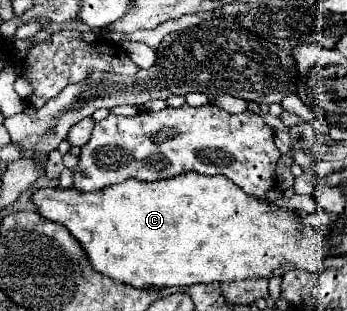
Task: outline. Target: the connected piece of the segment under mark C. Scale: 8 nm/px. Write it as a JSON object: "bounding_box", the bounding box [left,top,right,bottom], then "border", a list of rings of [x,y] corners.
{"bounding_box":[33,172,323,288],"border":[[[183,172],[169,180],[155,182],[125,180],[87,194],[79,194],[75,188],[43,188],[33,194],[33,202],[39,214],[63,224],[79,240],[95,270],[135,288],[237,282],[249,278],[269,280],[271,276],[283,276],[295,268],[313,268],[313,272],[323,268],[323,258],[317,250],[319,232],[311,226],[303,226],[297,210],[279,208],[267,200],[253,198],[223,176]]]}

